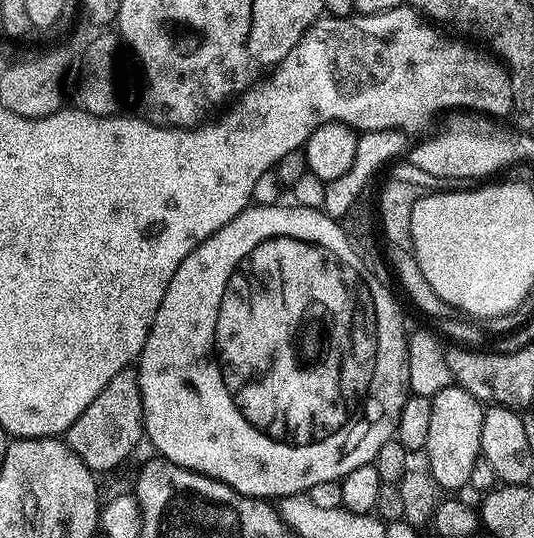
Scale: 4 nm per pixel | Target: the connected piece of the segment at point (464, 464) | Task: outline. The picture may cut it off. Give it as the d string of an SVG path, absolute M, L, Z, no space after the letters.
M451 386L440 390L430 397L432 402L432 419L428 421L428 442L424 449L425 463L430 469L431 477L439 489L442 488L466 488L470 483L472 466L476 458L481 456L482 447L480 446L480 426L484 426L484 404L468 390L457 386Z

